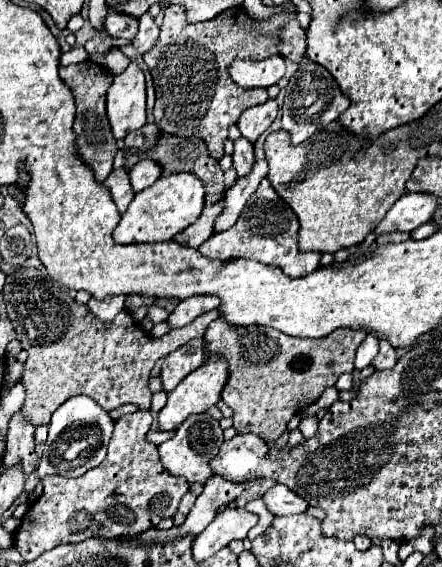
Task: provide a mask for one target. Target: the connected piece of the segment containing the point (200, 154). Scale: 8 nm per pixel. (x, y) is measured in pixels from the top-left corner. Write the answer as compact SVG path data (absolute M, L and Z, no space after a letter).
M160 132L158 136L158 142L148 148L148 150L140 150L140 148L130 148L126 150L126 164L124 164L124 170L130 172L130 168L140 162L140 160L156 160L158 166L162 168L162 176L168 176L170 172L192 172L194 176L198 176L206 188L206 196L204 196L204 204L210 206L214 204L216 200L222 198L224 190L226 190L226 184L224 184L224 178L222 178L222 168L218 164L216 158L212 158L206 150L206 144L198 138L180 138L180 136L170 136L170 134L164 134Z

